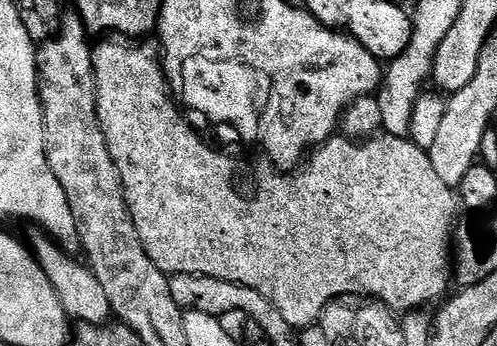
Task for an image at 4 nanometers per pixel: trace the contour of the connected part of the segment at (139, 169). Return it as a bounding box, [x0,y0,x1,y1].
[92,38,460,330]

